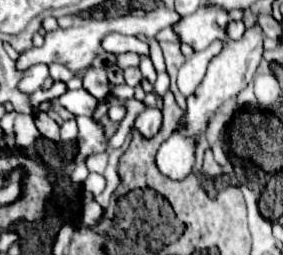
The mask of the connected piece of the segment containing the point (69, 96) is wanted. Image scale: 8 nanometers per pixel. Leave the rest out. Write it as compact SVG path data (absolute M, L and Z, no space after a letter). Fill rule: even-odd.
M77 89L77 91L67 91L65 95L61 95L59 99L59 105L63 105L69 113L73 115L87 115L91 117L95 107L99 103L95 103L95 99L91 99L91 93L89 91L83 91L83 89Z

